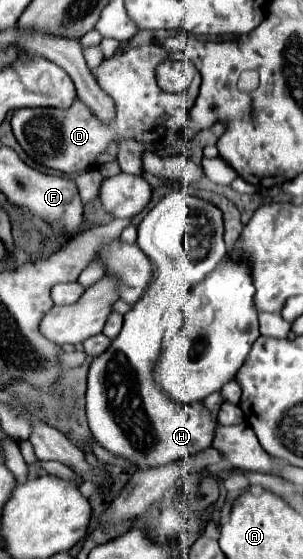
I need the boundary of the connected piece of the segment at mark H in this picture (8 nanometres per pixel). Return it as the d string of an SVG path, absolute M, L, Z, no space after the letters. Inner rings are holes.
M181 189L165 195L137 227L137 245L157 265L157 279L147 287L131 311L125 313L123 329L117 339L113 339L111 347L95 357L89 367L87 421L101 447L139 467L167 465L193 457L211 445L215 421L201 403L171 403L171 399L155 387L151 371L161 347L163 315L173 315L177 307L181 309L187 303L191 289L223 261L227 255L223 233L223 211L211 201L183 193ZM197 203L199 209L191 211L193 231L187 233L187 241L197 243L199 233L199 253L186 253L185 231L181 233L181 229L185 229L185 219L189 219L189 207L197 207Z

